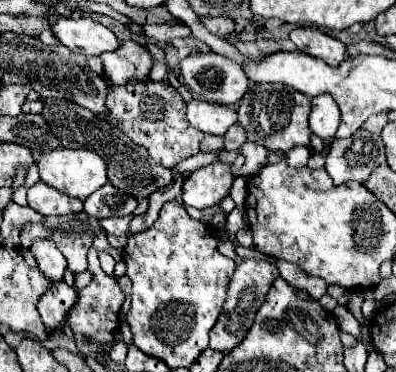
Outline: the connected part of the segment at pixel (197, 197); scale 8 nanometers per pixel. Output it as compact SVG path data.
M215 161L207 167L197 169L183 183L183 203L195 209L207 209L217 205L223 197L229 195L233 183L233 175L229 165Z

